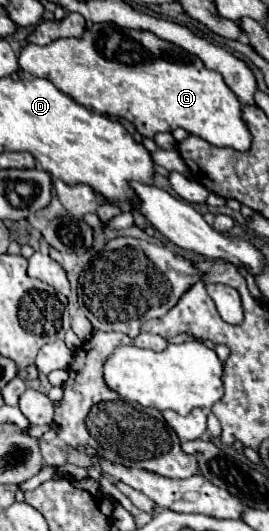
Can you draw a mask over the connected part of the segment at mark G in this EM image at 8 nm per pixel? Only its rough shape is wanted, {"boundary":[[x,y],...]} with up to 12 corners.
{"boundary":[[94,23],[18,65],[142,137],[248,151],[222,75],[150,31]]}

